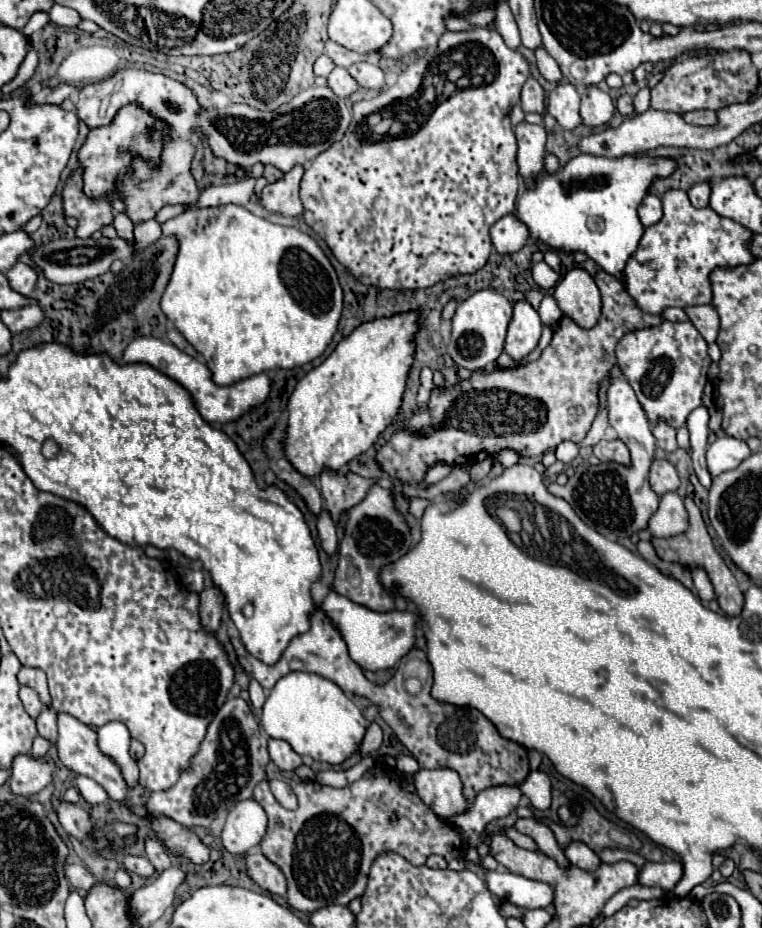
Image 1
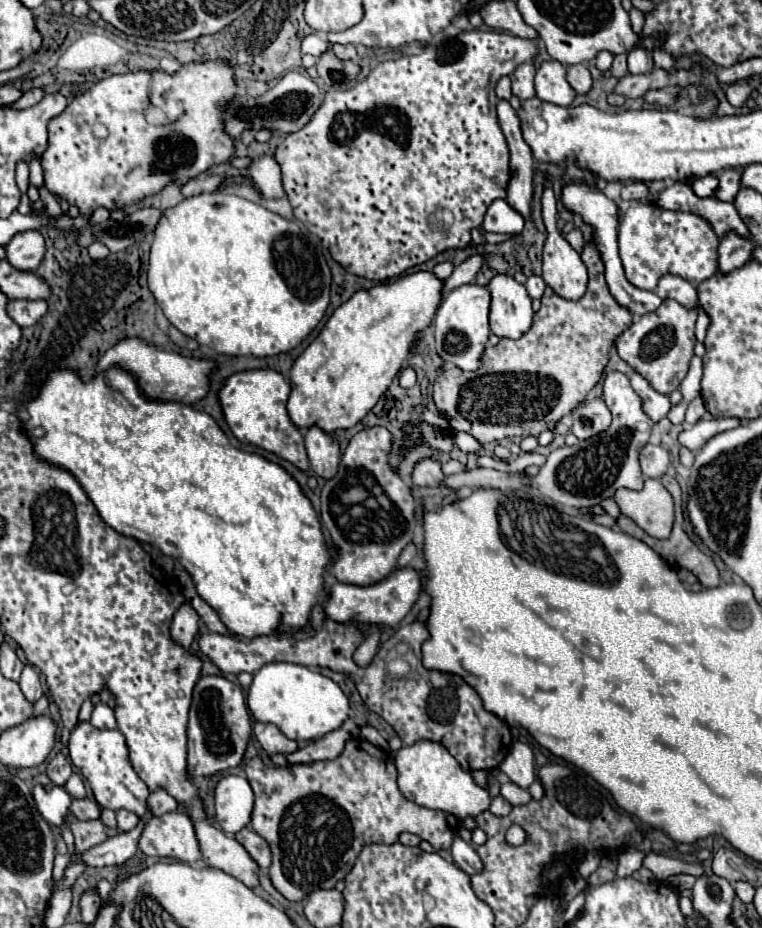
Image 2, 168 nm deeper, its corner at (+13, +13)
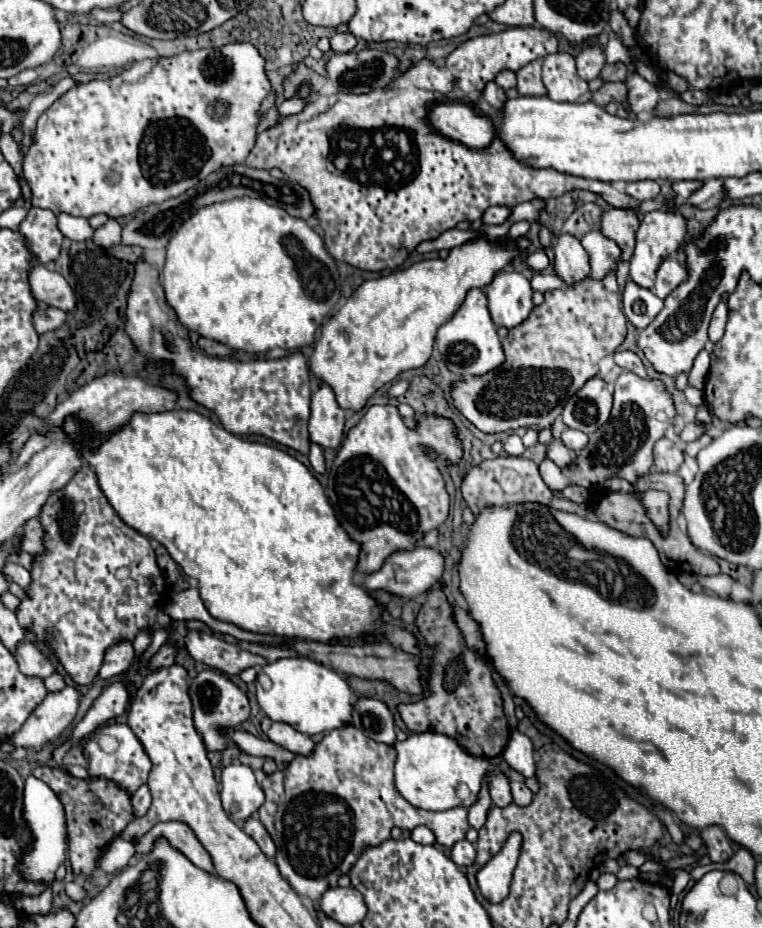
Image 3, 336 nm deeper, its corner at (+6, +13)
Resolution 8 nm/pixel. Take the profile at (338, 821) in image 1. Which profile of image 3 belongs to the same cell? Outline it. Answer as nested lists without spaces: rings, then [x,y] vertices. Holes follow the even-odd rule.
[[[344,726],[328,732],[324,740],[316,744],[310,756],[296,756],[296,760],[286,766],[284,776],[282,772],[278,772],[278,776],[266,776],[266,802],[260,806],[258,816],[278,848],[276,866],[296,894],[308,896],[310,900],[320,900],[320,896],[328,888],[338,886],[338,878],[342,874],[348,874],[348,870],[360,858],[362,850],[366,846],[378,846],[388,840],[394,826],[414,830],[416,826],[424,824],[434,832],[436,842],[446,848],[452,848],[466,836],[466,830],[470,828],[466,820],[468,810],[460,806],[444,812],[426,812],[412,806],[394,786],[394,764],[396,750],[392,746],[368,738],[354,726]],[[268,778],[274,778],[274,782],[278,780],[280,788],[274,794],[270,790],[272,786],[268,784],[272,780]]]

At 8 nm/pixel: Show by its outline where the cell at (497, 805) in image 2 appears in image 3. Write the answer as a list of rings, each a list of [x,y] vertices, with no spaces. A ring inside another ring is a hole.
[[[492,770],[486,774],[488,782],[490,782],[490,796],[492,796],[492,802],[500,808],[512,804],[512,794],[510,794],[510,786],[508,786],[508,780],[506,776],[500,772],[500,770]]]

